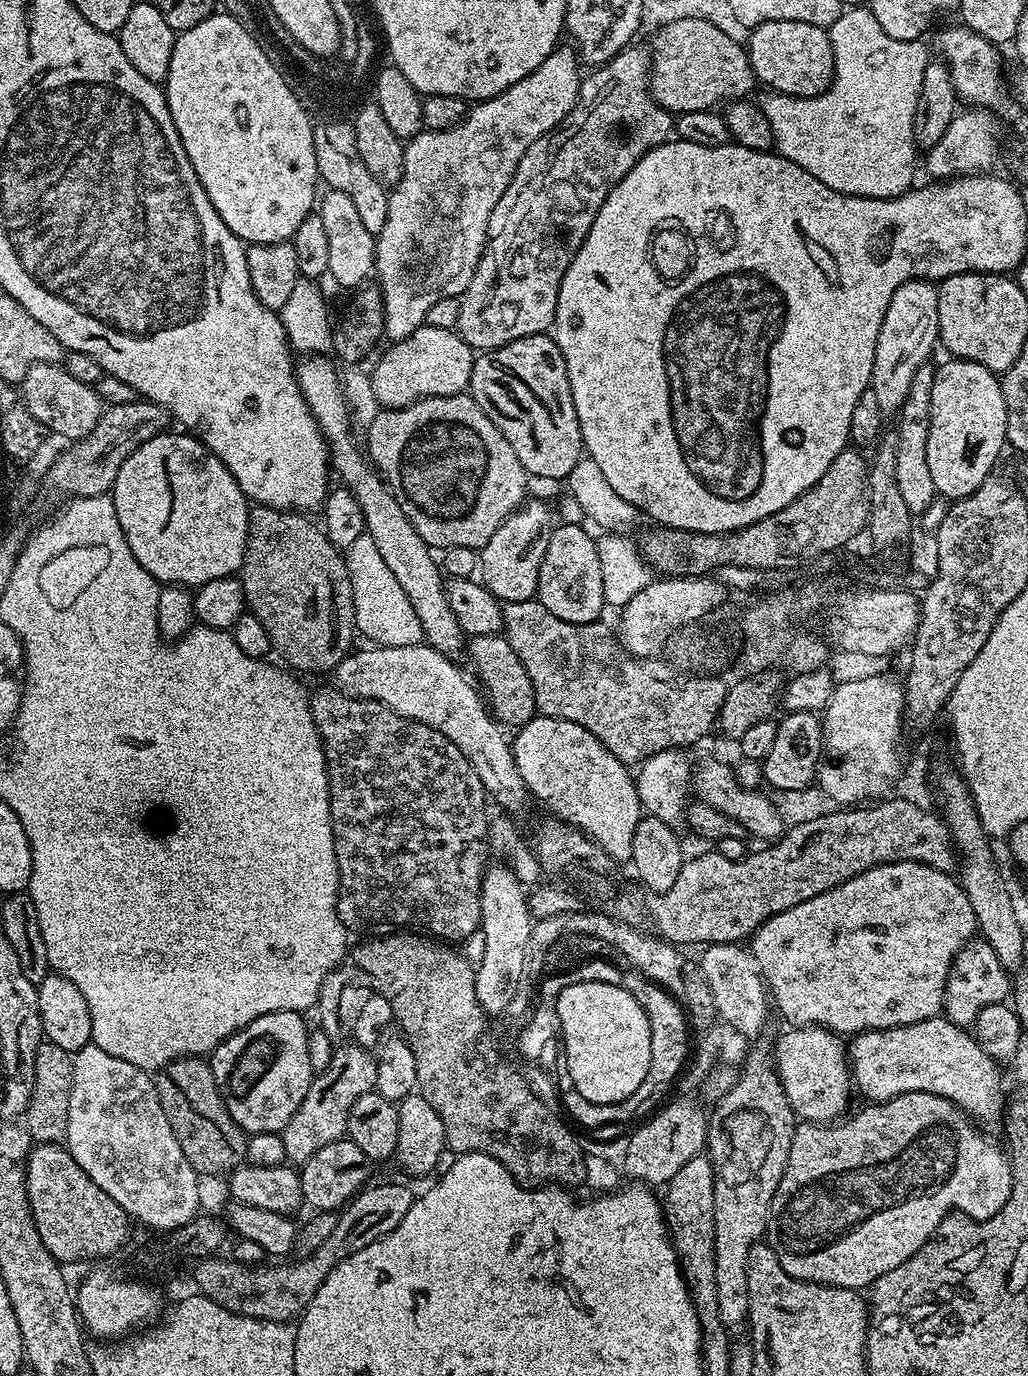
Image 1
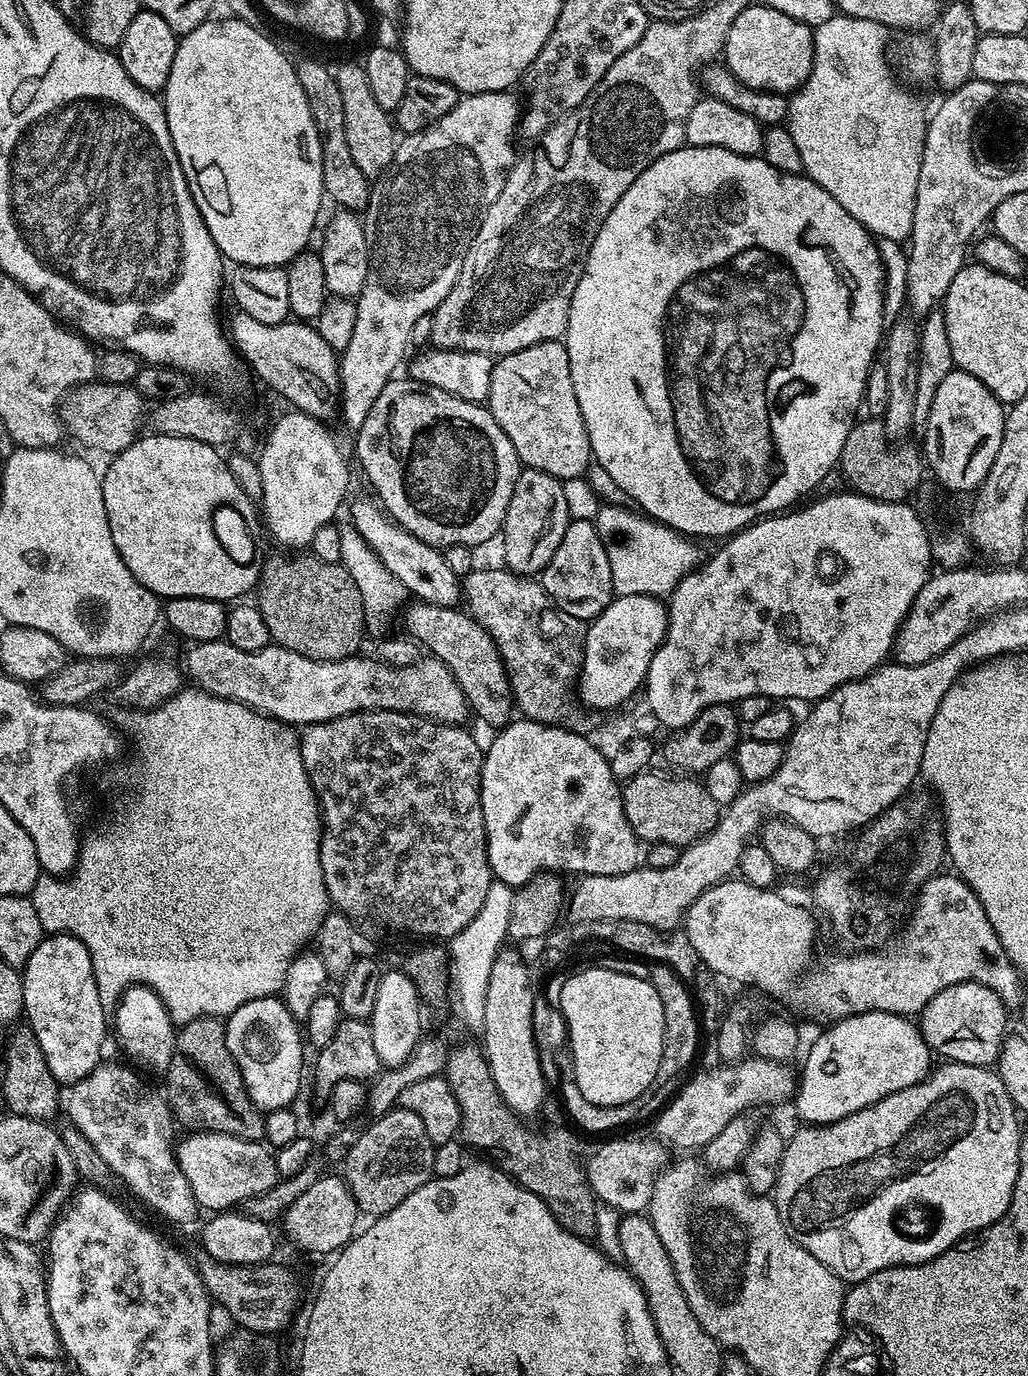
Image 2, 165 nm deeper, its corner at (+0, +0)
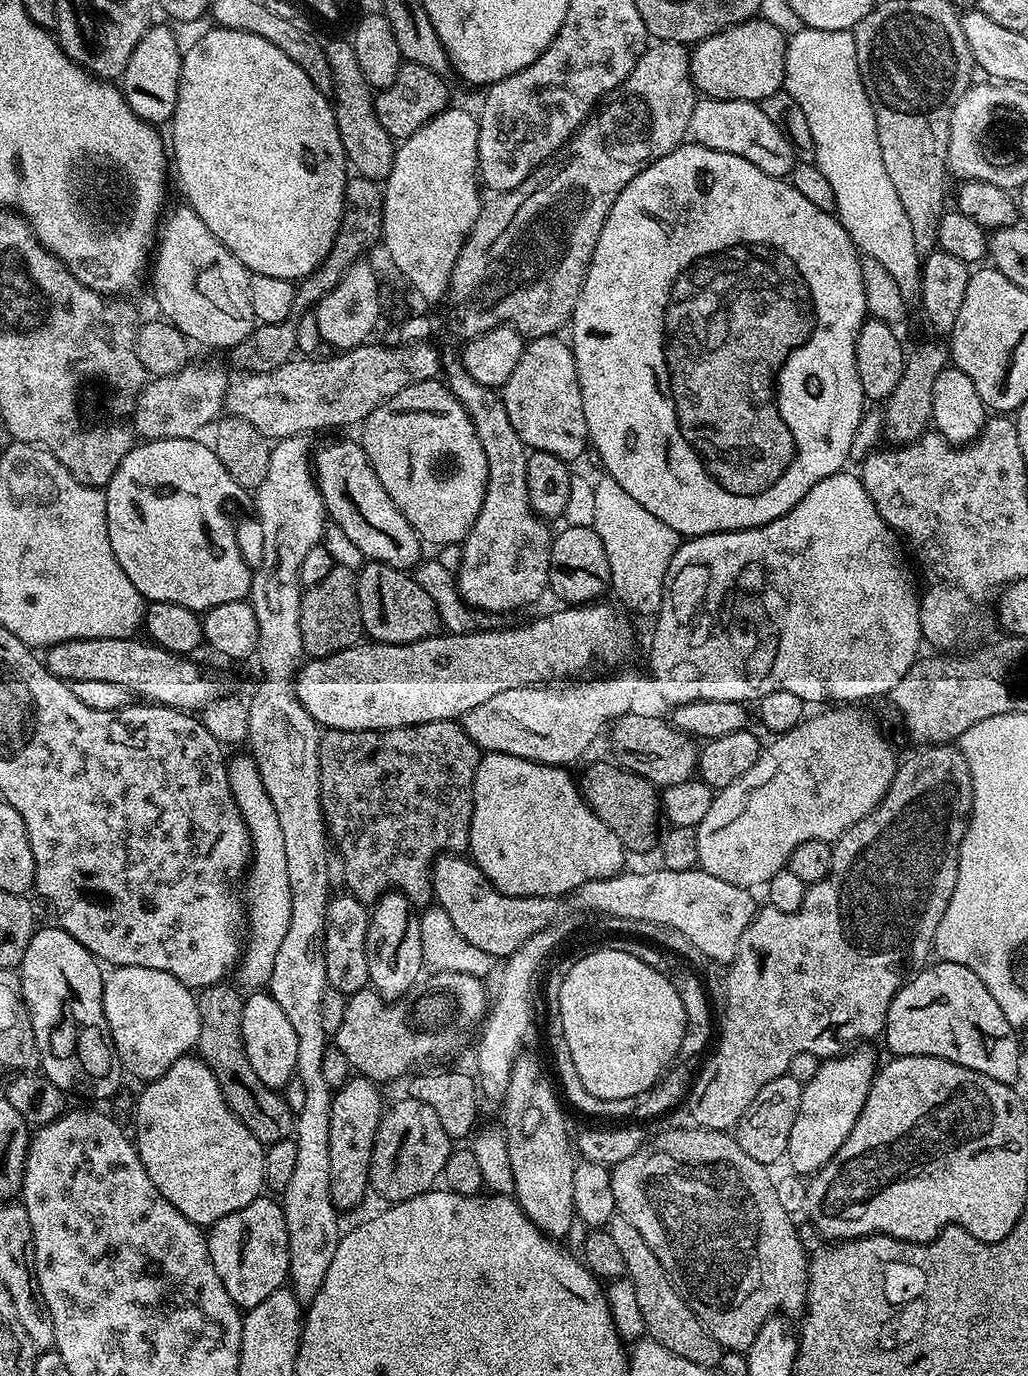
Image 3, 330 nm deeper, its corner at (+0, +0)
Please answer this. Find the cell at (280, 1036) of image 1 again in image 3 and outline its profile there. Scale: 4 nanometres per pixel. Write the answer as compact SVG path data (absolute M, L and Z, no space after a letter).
M256 990L251 997L245 999L242 1010L242 1042L246 1050L246 1058L250 1058L250 1066L266 1086L282 1090L296 1075L298 1062L298 1037L290 1027L290 1021L282 1006L267 991Z

